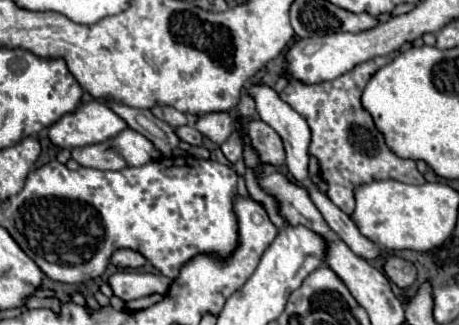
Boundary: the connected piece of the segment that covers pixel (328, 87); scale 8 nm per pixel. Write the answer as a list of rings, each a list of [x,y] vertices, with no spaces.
[[[390,56],[372,58],[330,82],[302,84],[294,80],[280,94],[280,98],[286,104],[290,104],[308,122],[312,130],[310,154],[320,160],[320,172],[324,182],[328,184],[328,196],[340,210],[348,214],[354,210],[352,190],[358,184],[374,180],[390,180],[390,178],[408,180],[408,184],[424,182],[422,174],[416,170],[414,160],[402,160],[386,148],[382,134],[374,128],[370,114],[360,104],[360,94],[370,76],[390,60],[392,60]]]

